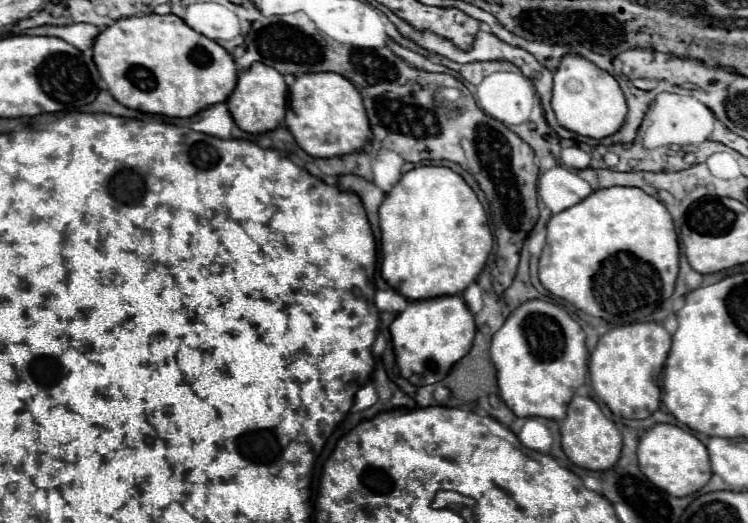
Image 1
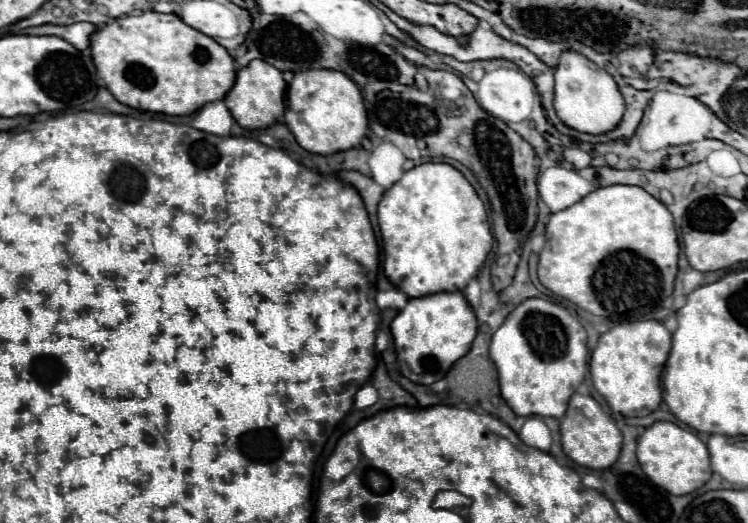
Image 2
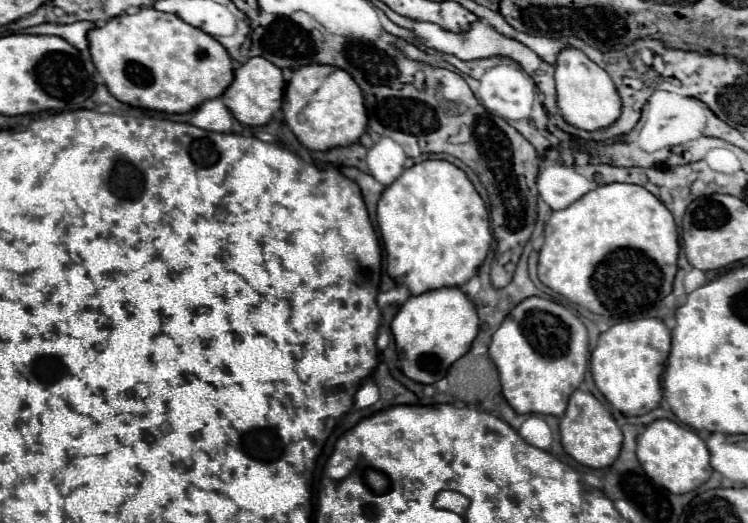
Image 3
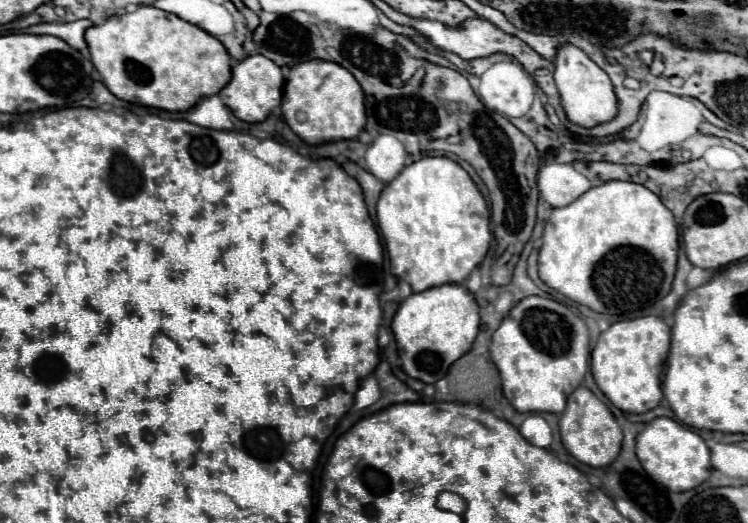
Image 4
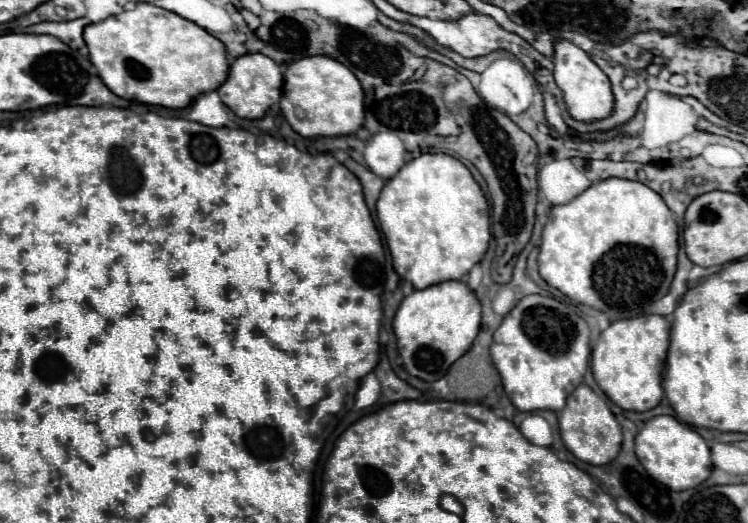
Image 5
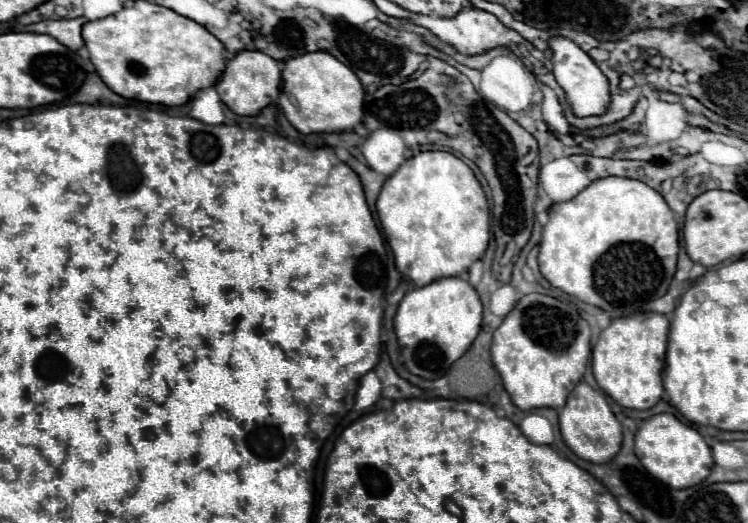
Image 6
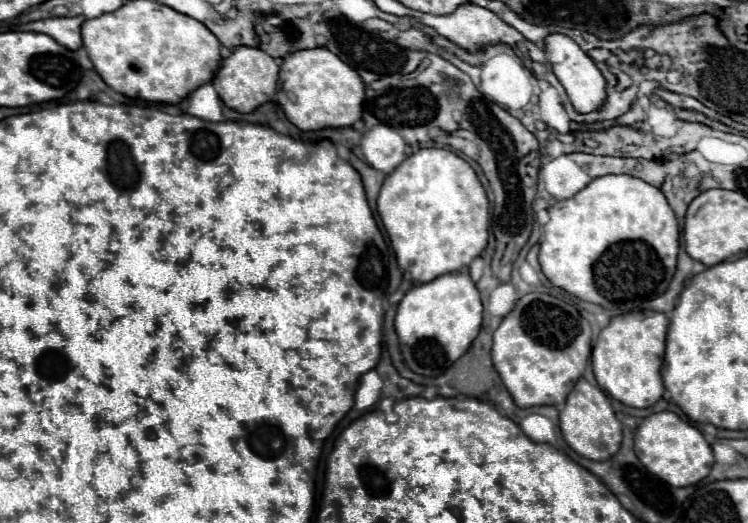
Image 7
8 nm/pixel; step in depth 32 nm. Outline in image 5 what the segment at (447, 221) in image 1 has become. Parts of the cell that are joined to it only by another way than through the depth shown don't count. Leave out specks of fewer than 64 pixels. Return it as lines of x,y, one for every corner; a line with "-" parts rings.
426,152
406,162
398,174
384,184
376,202
376,214
394,260
394,270
402,280
412,282
414,288
426,288
426,284
446,280
446,276
466,276
470,268
482,260
490,242
490,210
484,192
460,160
442,152

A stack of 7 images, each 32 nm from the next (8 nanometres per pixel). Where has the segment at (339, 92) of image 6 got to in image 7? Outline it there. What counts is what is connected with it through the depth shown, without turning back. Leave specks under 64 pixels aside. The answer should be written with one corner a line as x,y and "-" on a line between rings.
328,48
298,50
282,58
280,86
276,92
276,102
282,106
286,118
300,130
320,130
320,128
342,128
352,126
363,114
365,85
360,74
342,62

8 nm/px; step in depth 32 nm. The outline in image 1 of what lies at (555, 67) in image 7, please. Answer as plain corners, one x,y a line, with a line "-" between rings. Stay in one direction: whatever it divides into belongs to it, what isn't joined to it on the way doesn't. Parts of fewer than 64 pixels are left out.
578,54
562,56
560,66
554,72
552,108
564,128
592,138
610,136
610,132
616,132
626,118
626,100
614,76

